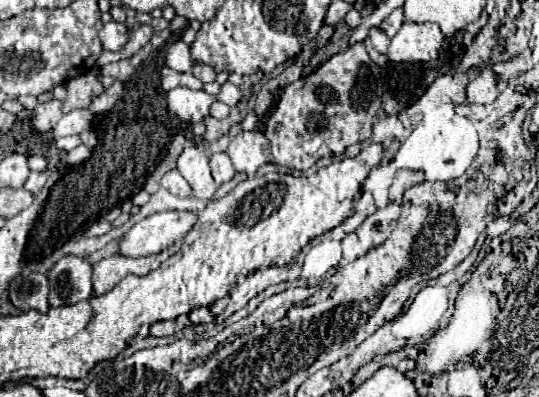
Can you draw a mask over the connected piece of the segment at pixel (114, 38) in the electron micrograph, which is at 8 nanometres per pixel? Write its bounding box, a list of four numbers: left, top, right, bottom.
[100,20,128,52]

